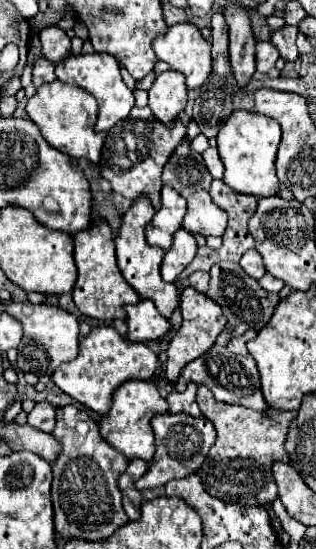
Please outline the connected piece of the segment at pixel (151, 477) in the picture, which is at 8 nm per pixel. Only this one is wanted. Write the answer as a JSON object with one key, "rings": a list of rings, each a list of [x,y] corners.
{"rings":[[[185,413],[155,415],[151,419],[151,427],[153,427],[153,433],[155,433],[157,451],[155,451],[151,463],[149,463],[147,473],[135,483],[135,487],[139,491],[141,489],[155,489],[155,487],[165,485],[171,479],[181,479],[181,477],[187,477],[195,471],[199,471],[199,467],[203,465],[211,445],[215,443],[215,437],[217,437],[215,427],[209,419],[191,417],[191,415],[185,415]]]}

